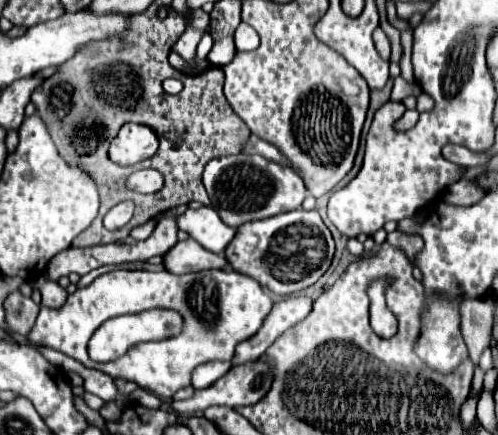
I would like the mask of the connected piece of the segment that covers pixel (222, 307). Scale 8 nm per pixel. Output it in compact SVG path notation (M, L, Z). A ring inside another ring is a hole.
M114 270L98 276L86 288L78 288L70 294L70 302L66 302L66 306L58 310L42 306L28 338L82 362L86 368L102 370L112 378L120 376L124 380L132 380L158 398L170 400L178 388L190 384L190 374L196 366L212 360L230 362L234 348L262 328L272 306L272 298L254 278L234 270L210 270L182 276L168 270ZM150 308L172 308L184 318L184 330L162 342L134 346L128 354L112 362L94 362L88 356L88 340L102 322Z

